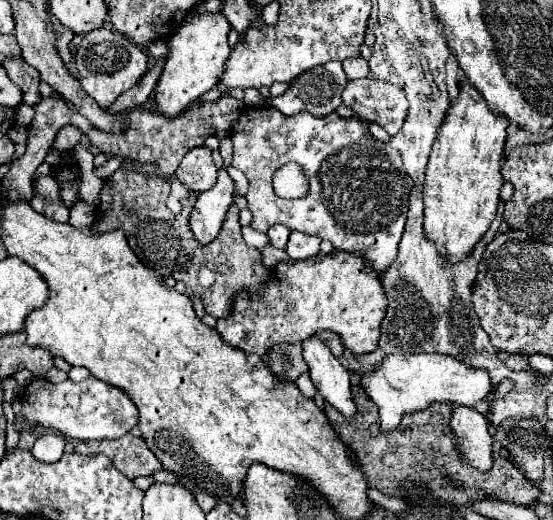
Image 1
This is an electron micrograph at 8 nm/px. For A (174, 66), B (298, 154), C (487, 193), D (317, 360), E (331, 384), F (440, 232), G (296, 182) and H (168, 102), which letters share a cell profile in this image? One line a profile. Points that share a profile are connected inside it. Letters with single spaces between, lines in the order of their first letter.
A H
B
C F
D E
G

